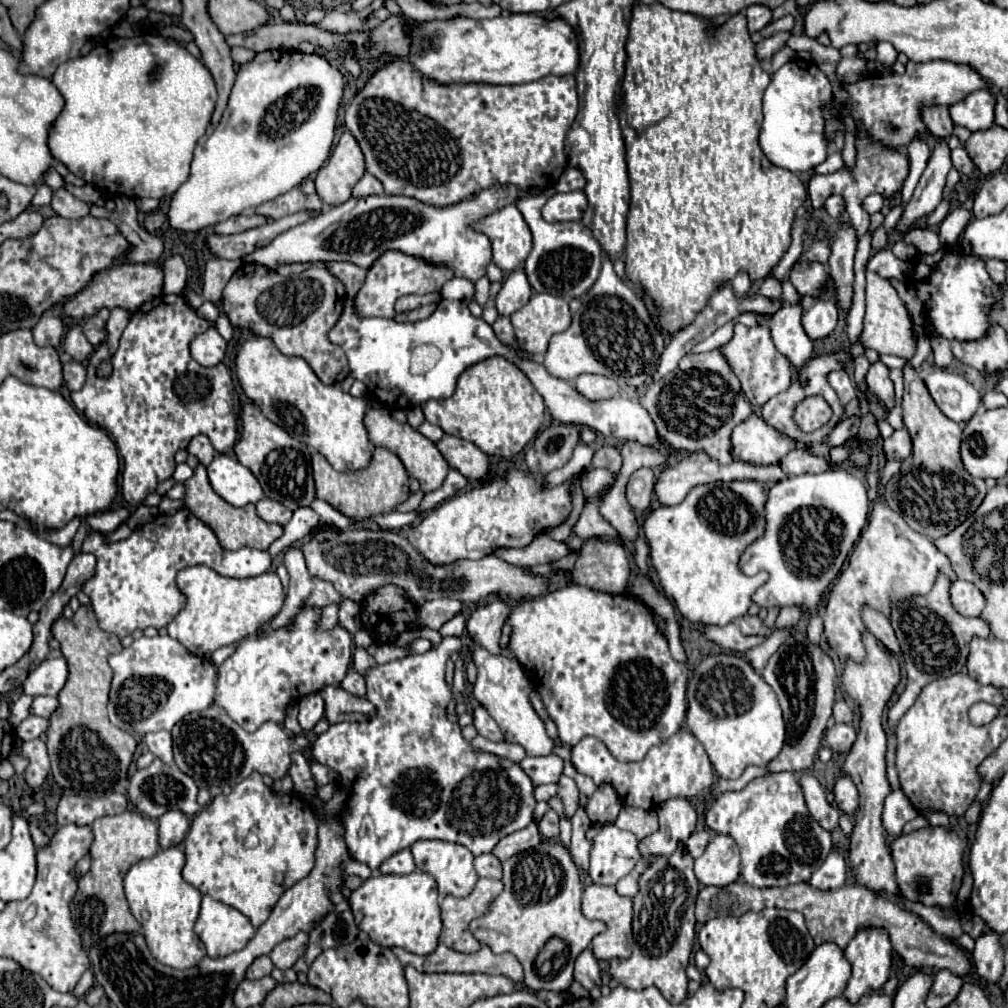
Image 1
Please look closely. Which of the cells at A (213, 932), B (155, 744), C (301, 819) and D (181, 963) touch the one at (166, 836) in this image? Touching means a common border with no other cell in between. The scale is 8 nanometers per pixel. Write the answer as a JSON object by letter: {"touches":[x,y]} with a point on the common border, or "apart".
{"A":"apart","B":"apart","C":{"touches":[187,831]},"D":{"touches":[171,845]}}

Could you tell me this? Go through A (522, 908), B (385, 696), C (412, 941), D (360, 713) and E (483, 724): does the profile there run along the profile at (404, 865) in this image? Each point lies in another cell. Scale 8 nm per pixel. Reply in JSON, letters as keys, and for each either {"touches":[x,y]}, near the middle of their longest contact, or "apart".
{"A":"apart","B":{"touches":[390,857]},"C":{"touches":[396,873]},"D":"apart","E":"apart"}

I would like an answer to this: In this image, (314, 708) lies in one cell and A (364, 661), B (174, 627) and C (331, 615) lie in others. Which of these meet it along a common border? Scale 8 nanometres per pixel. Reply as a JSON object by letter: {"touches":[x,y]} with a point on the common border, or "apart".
{"A":"apart","B":"apart","C":"apart"}

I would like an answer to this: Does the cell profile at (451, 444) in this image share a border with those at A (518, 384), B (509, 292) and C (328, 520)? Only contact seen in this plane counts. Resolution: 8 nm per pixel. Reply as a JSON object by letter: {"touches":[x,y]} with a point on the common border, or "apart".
{"A":{"touches":[469,442]},"B":"apart","C":"apart"}

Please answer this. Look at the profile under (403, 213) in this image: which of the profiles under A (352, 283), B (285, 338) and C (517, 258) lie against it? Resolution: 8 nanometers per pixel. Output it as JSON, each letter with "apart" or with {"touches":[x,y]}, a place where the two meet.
{"A":{"touches":[346,261]},"B":{"touches":[259,264]},"C":{"touches":[485,233]}}

